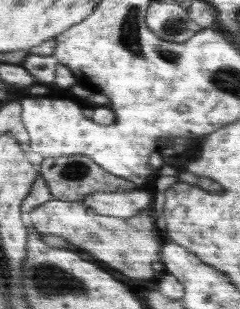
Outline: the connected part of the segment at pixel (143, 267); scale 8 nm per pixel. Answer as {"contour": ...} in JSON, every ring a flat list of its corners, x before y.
{"contour":[[53,199,44,205,39,205,29,212,29,215,34,229,39,233,62,237,73,245,76,251,81,250,93,255,91,261,96,259,95,263,123,274,125,279,147,281,154,278,151,265,153,261,159,261,161,237,164,237,165,232,159,229,161,223,155,223,158,220,153,219,151,209,153,208,141,209,137,215,129,219,119,219,97,214,81,202]]}

